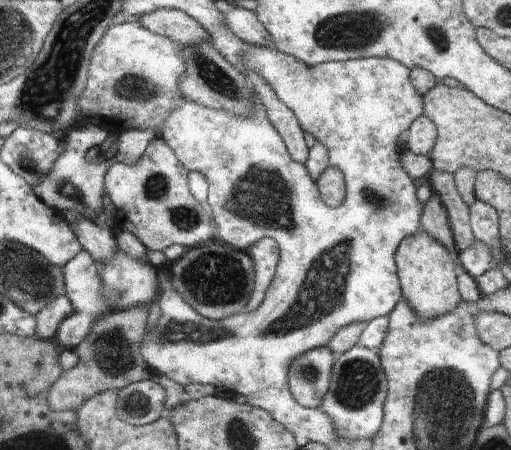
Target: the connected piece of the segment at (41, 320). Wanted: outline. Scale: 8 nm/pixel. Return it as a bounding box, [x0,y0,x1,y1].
[36,292,72,340]

